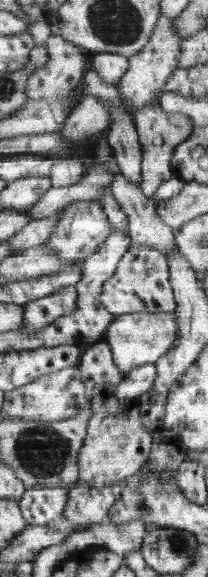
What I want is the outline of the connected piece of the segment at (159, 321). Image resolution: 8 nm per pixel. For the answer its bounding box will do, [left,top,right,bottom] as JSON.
[105,309,178,375]

